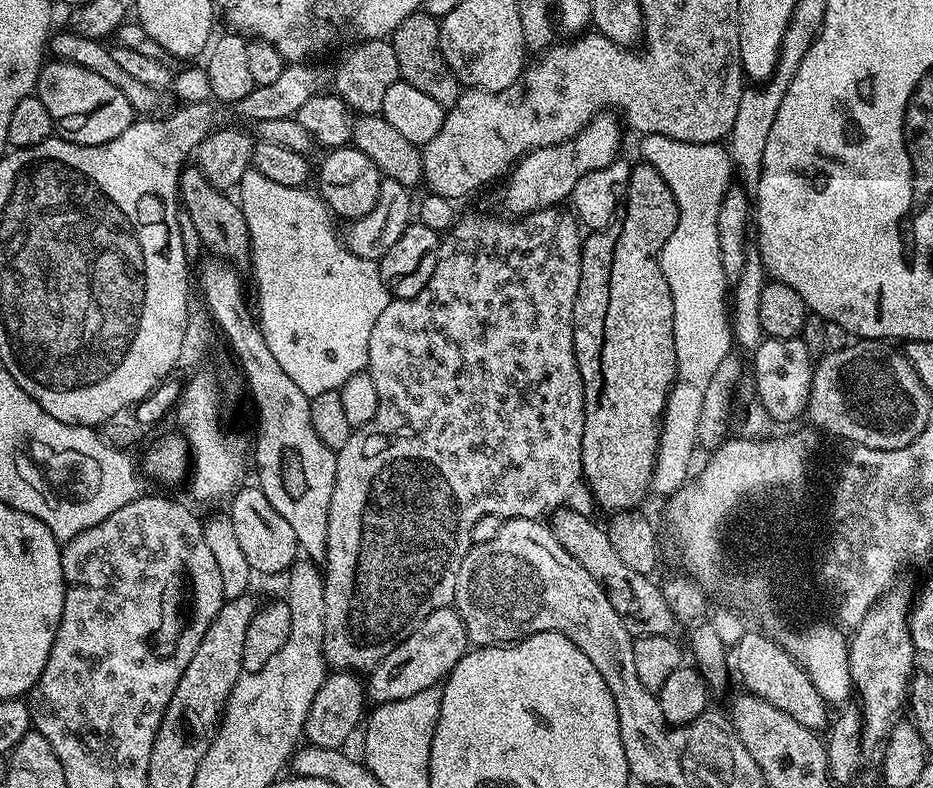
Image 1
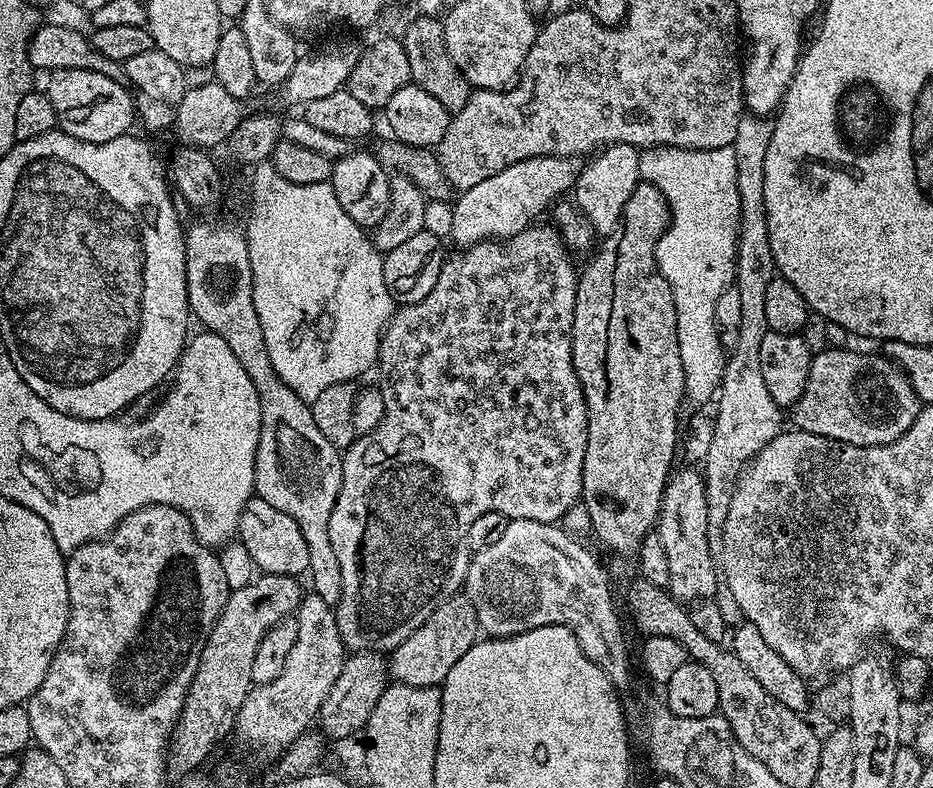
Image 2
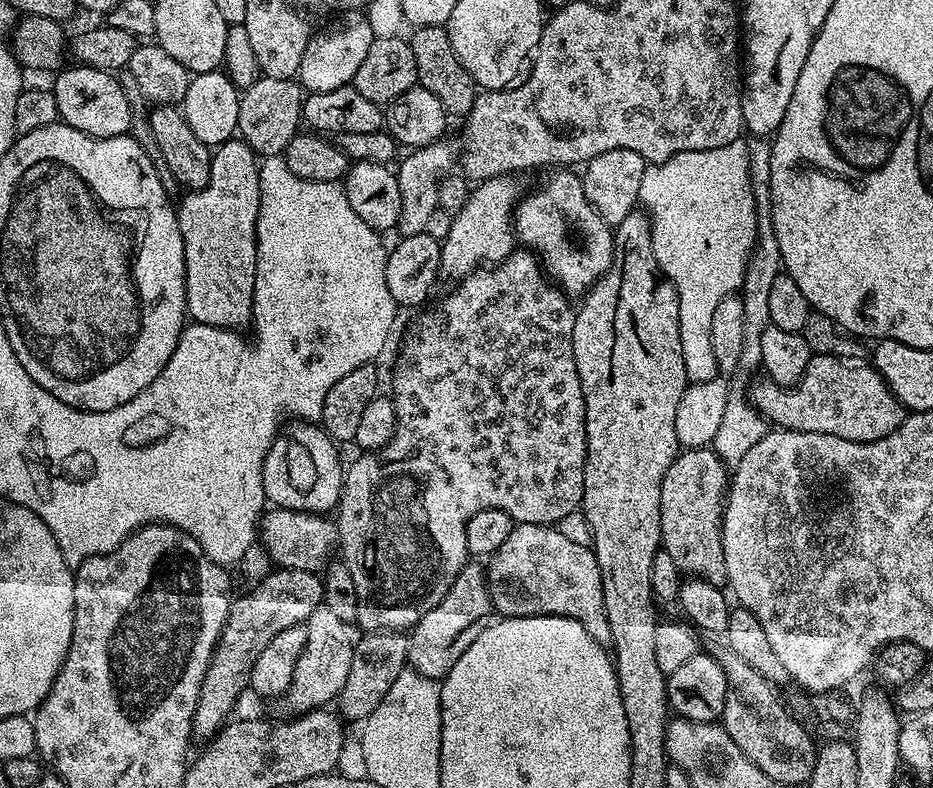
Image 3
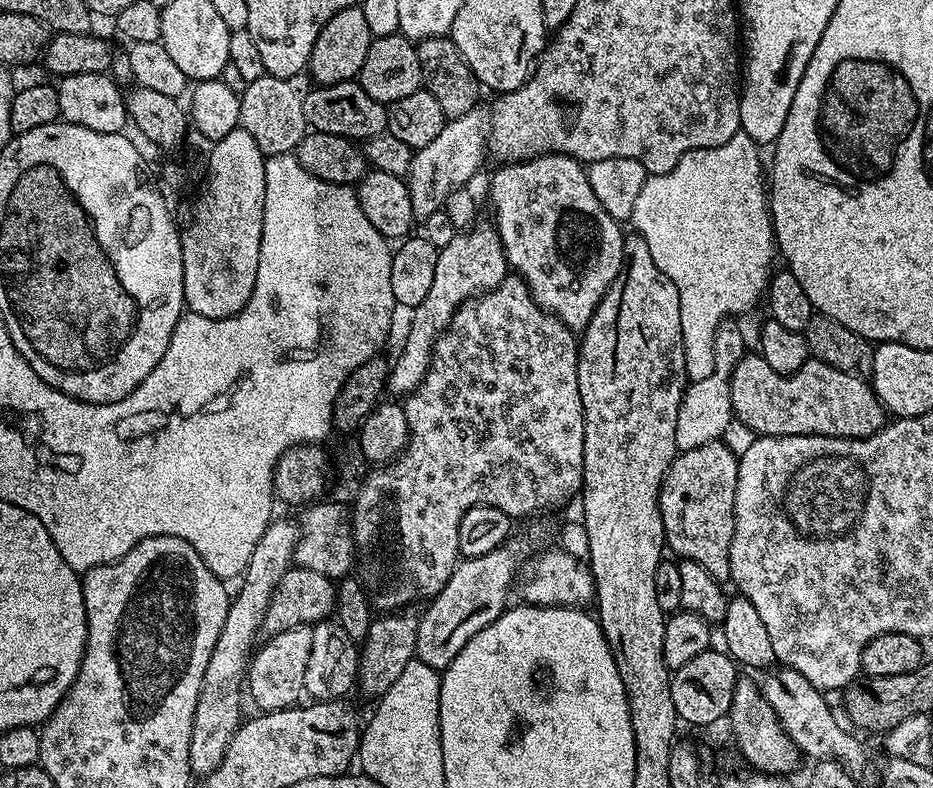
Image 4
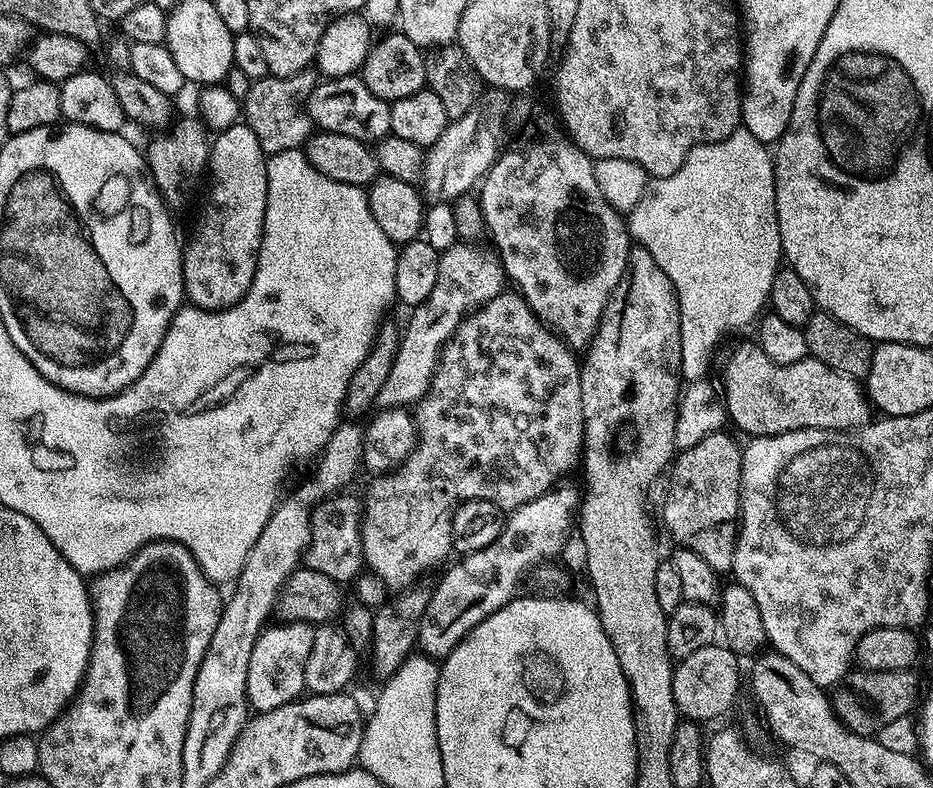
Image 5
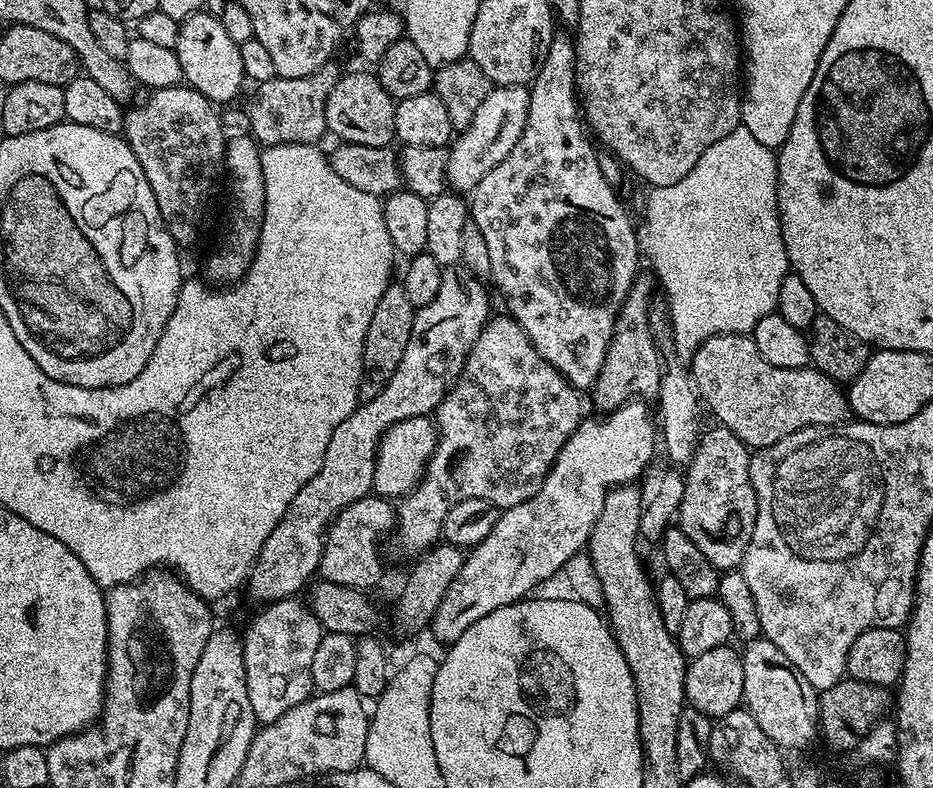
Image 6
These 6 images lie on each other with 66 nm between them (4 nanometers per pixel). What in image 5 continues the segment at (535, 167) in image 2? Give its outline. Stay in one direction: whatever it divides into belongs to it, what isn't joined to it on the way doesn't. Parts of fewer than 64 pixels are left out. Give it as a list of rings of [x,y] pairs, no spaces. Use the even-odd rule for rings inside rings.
[[[463,242],[454,243],[441,251],[434,290],[430,290],[430,298],[426,298],[426,302],[411,309],[409,316],[412,317],[408,325],[403,325],[398,358],[394,358],[394,370],[390,370],[390,378],[386,378],[382,390],[378,390],[375,402],[377,409],[407,409],[419,404],[432,389],[432,379],[436,376],[441,353],[460,324],[483,304],[505,291],[506,277],[499,259],[478,251],[477,247]]]

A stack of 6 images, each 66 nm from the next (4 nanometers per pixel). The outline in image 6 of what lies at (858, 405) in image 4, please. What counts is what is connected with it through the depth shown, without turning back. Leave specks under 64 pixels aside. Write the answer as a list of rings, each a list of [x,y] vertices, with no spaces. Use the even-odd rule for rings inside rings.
[[[723,332],[706,338],[692,355],[690,375],[707,411],[709,408],[720,419],[717,420],[719,427],[729,428],[752,450],[774,446],[774,442],[786,438],[786,434],[794,434],[799,428],[808,428],[812,424],[843,424],[850,416],[848,397],[837,381],[811,366],[794,370],[770,366],[770,362],[758,354],[758,346],[751,335],[743,332]]]

